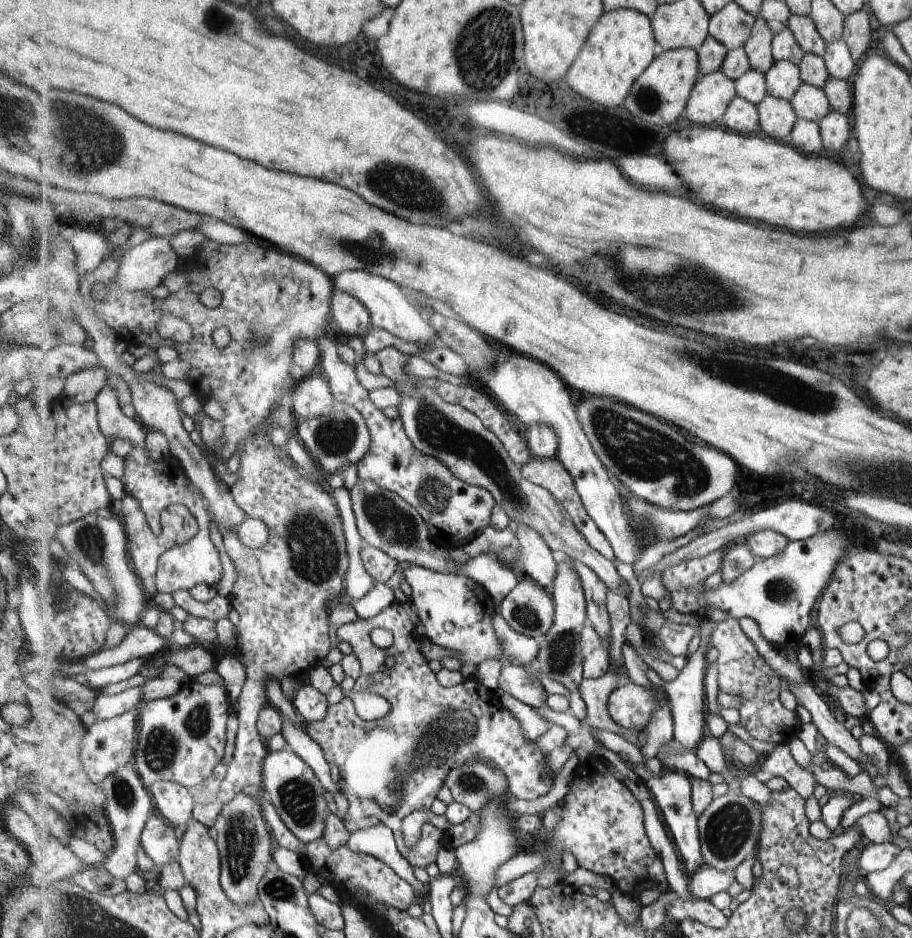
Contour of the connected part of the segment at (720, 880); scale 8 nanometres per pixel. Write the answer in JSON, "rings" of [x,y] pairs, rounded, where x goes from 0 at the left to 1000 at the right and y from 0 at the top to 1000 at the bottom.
{"rings":[[[775,920],[757,933],[757,948],[765,958],[780,959],[786,952],[797,951],[808,940],[807,926],[789,929]]]}

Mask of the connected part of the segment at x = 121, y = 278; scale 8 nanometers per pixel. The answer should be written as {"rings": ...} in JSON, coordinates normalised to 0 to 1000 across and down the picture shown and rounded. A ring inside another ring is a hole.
{"rings":[[[167,252],[155,262],[134,268],[130,275],[129,303],[140,310],[166,310],[194,289],[197,273],[190,267],[186,254]]]}

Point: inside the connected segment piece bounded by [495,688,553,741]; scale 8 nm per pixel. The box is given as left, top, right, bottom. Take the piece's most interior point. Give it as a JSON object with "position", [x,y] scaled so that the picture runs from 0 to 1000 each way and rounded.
{"position":[584,773]}

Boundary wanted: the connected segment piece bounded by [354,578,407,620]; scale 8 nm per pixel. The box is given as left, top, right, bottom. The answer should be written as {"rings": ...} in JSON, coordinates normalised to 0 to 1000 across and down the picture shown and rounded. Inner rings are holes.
{"rings":[[[410,616],[410,628],[398,640],[395,640],[388,649],[396,660],[402,661],[418,655],[428,644],[434,641],[443,643],[445,640],[446,636],[438,626],[427,626],[420,619]]]}

